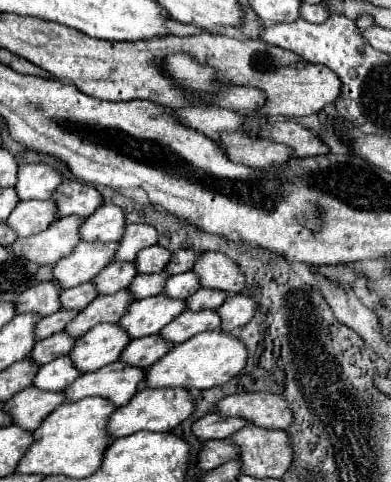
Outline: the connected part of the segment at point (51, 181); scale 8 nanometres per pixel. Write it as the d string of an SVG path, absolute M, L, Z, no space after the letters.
M43 161L27 163L19 167L17 193L21 201L27 199L51 199L55 189L61 185L61 173Z

